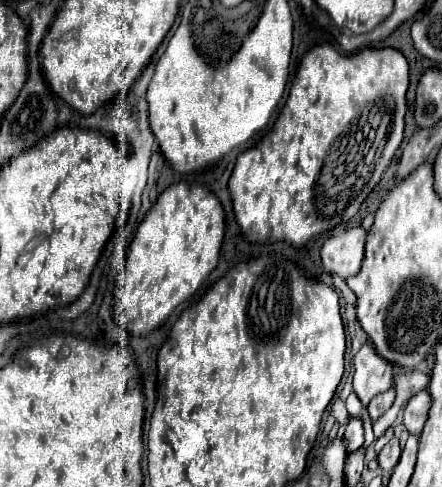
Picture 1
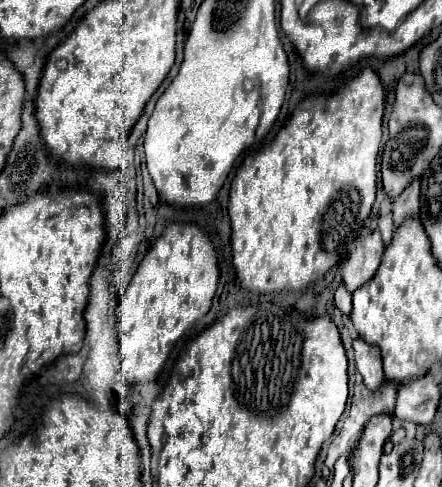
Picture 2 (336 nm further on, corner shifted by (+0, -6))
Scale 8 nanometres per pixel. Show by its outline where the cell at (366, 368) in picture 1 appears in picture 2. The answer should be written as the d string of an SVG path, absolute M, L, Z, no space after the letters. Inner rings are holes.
M357 338L353 342L353 350L355 350L355 364L359 374L365 380L365 386L375 392L379 390L379 386L383 384L385 376L383 376L383 368L381 368L381 352L375 344L367 344L363 338Z

